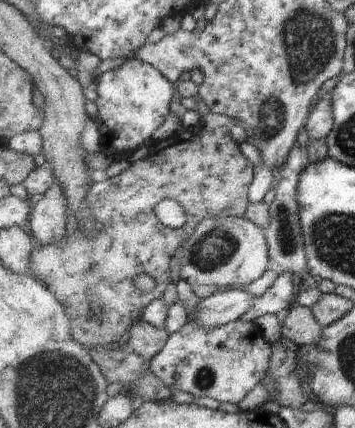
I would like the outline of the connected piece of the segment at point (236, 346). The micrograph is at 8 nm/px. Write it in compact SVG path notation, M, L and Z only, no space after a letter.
M182 277L176 283L180 304L185 308L188 320L180 330L170 335L160 353L148 360L149 369L168 387L191 393L194 397L210 397L238 406L265 379L272 344L266 341L262 328L255 321L238 319L222 327L203 328L193 313L202 299L190 286Z

